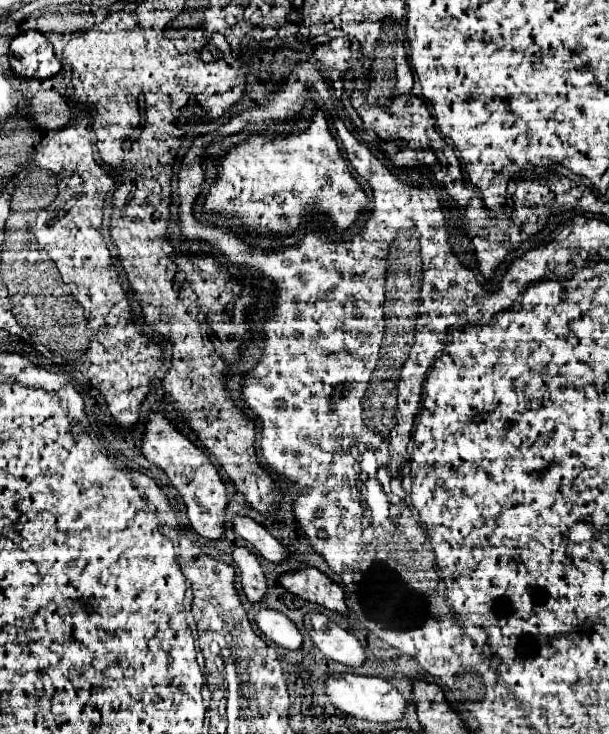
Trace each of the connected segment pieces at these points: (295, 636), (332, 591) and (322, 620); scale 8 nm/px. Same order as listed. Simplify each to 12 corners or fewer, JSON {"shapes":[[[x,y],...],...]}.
{"shapes":[[[261,608],[257,628],[275,644],[295,650],[303,638],[279,610]],[[317,568],[279,574],[291,594],[347,612],[343,590]],[[309,612],[303,628],[331,660],[361,666],[359,640],[321,612]]]}

